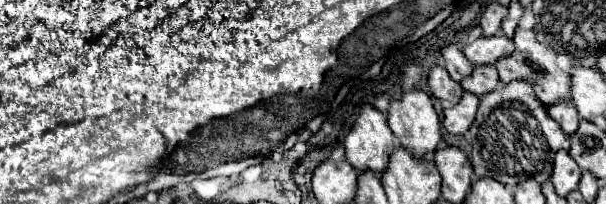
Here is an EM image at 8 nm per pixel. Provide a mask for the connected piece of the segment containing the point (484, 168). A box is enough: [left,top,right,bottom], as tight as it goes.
[470,81,570,185]

